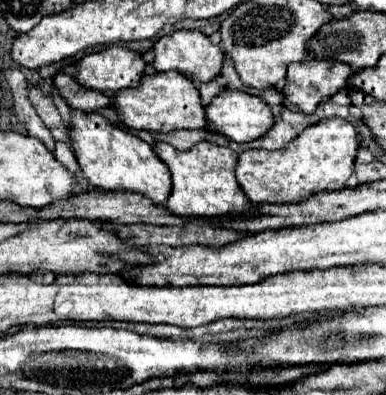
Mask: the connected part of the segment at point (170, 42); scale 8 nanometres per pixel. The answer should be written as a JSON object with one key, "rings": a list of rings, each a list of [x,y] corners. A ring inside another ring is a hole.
{"rings":[[[179,30],[171,36],[159,38],[159,42],[153,46],[155,60],[151,62],[151,68],[157,72],[167,72],[167,70],[177,70],[185,74],[189,80],[195,82],[211,82],[213,78],[219,76],[221,66],[223,66],[223,50],[215,46],[209,36],[205,36],[199,30]]]}

